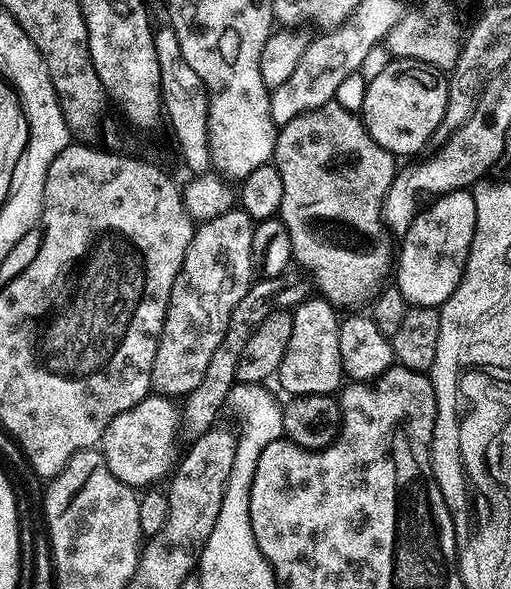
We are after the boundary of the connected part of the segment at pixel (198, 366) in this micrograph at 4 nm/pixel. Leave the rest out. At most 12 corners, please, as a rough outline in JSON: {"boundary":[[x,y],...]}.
{"boundary":[[252,217],[195,226],[152,389],[202,383],[254,284]]}

